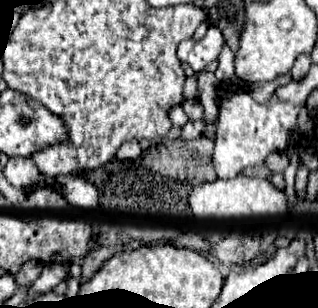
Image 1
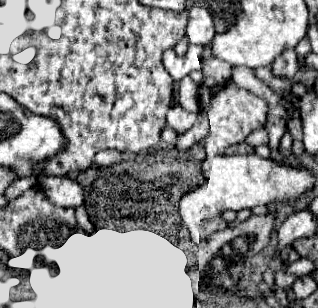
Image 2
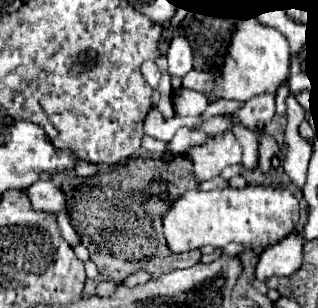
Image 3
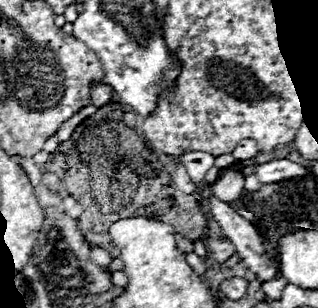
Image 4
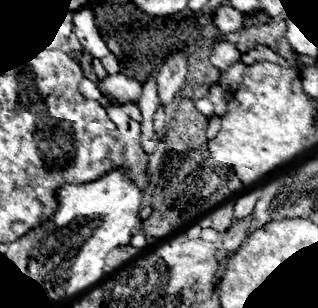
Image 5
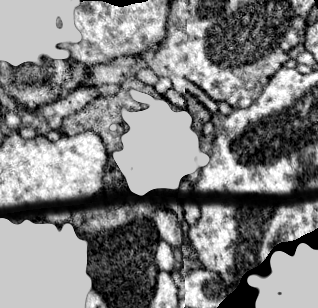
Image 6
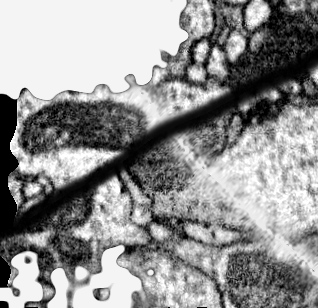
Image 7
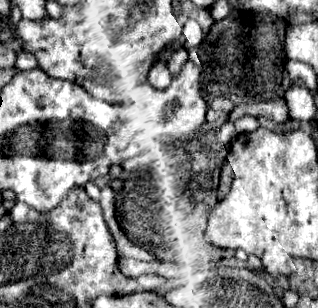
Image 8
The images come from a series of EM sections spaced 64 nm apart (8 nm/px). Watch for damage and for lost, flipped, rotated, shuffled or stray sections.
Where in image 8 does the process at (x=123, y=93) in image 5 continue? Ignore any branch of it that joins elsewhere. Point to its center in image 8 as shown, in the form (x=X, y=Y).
(x=178, y=58)

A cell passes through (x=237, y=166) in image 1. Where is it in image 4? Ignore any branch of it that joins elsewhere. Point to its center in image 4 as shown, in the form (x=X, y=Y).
(x=220, y=250)

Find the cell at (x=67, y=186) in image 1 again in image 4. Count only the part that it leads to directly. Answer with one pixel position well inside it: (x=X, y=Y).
(x=101, y=94)

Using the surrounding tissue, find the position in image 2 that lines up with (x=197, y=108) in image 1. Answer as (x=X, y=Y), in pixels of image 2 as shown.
(x=182, y=120)

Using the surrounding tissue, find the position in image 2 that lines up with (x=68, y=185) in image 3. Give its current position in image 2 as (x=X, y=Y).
(x=89, y=177)

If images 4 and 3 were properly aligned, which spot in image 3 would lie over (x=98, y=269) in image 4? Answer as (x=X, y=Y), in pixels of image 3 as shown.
(x=206, y=275)

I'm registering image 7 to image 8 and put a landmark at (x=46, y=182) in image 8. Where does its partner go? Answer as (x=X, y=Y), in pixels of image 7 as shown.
(x=82, y=168)

